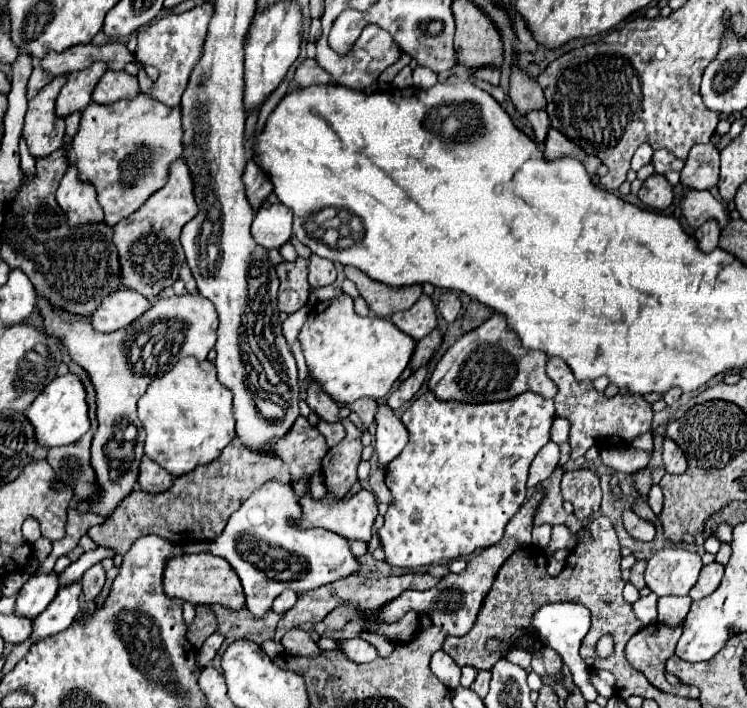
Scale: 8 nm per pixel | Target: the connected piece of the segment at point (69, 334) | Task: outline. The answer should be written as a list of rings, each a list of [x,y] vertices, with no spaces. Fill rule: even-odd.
[[[197,294],[171,298],[159,296],[159,300],[127,328],[101,334],[95,332],[89,322],[63,320],[53,312],[55,308],[43,296],[37,296],[37,308],[43,318],[43,334],[61,340],[71,360],[83,366],[95,386],[99,428],[93,436],[91,460],[97,472],[97,480],[101,480],[101,488],[105,488],[105,496],[101,496],[101,504],[97,504],[97,508],[109,516],[117,504],[133,490],[139,462],[143,458],[145,430],[137,418],[137,400],[145,394],[147,386],[155,378],[161,378],[165,372],[169,372],[181,358],[207,358],[217,340],[217,312],[209,300],[201,300]],[[129,350],[139,350],[139,360],[135,364],[129,362]]]

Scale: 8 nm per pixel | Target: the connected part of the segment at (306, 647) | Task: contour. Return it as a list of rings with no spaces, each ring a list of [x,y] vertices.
[[[299,628],[289,630],[289,632],[281,638],[281,644],[283,644],[285,652],[287,652],[287,654],[293,654],[293,656],[313,656],[313,654],[321,652],[321,650],[317,648],[317,644],[309,638],[309,632],[299,630]]]

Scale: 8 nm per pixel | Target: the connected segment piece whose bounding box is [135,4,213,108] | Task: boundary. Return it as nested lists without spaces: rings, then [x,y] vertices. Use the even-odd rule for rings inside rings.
[[[201,4],[183,14],[167,14],[155,20],[153,24],[149,24],[147,28],[139,30],[137,34],[139,44],[135,56],[143,64],[159,68],[159,78],[155,80],[153,88],[147,92],[151,98],[161,100],[169,108],[179,106],[181,94],[189,80],[189,72],[195,68],[197,60],[201,58],[201,42],[205,42],[205,28],[209,24],[209,16],[213,16],[213,6]]]

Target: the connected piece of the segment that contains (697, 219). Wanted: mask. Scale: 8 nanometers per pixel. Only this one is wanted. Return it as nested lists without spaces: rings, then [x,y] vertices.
[[[683,190],[679,194],[679,202],[683,216],[695,230],[703,226],[707,220],[717,220],[719,228],[725,228],[729,224],[725,206],[719,200],[715,200],[707,190]]]

